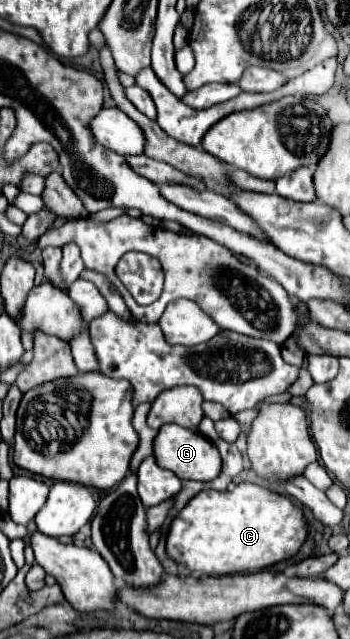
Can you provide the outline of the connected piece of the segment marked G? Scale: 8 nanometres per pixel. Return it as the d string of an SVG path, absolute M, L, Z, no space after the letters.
M164 425L160 427L154 439L154 457L160 467L176 473L180 479L194 479L194 481L212 481L222 471L222 459L212 441L208 441L202 433L184 429L180 425Z

